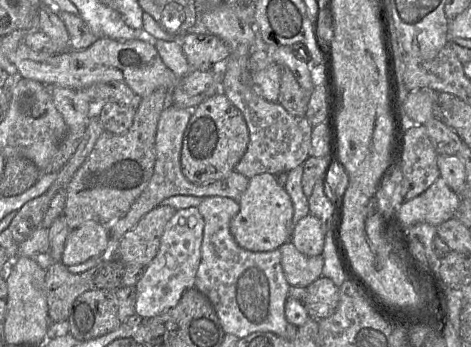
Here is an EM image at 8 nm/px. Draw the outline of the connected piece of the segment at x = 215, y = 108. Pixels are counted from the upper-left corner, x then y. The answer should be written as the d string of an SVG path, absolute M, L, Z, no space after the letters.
M222 92L206 98L191 113L180 156L184 176L198 185L225 179L235 170L248 147L249 131L242 113Z

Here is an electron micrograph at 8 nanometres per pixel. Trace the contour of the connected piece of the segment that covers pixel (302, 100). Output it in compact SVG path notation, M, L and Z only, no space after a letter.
M280 66L278 103L291 115L305 117L311 91L304 90L286 66Z

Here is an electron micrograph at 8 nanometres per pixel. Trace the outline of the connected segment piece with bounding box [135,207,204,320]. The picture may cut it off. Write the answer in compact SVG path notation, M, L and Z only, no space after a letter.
M197 207L176 210L165 226L157 255L145 268L136 284L135 312L144 320L158 316L180 301L183 293L195 286L201 260L204 219Z

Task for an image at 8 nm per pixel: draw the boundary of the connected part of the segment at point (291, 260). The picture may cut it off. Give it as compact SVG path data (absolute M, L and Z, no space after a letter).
M291 240L285 242L279 249L284 275L290 286L307 288L322 276L324 266L322 255L306 256L297 250Z

